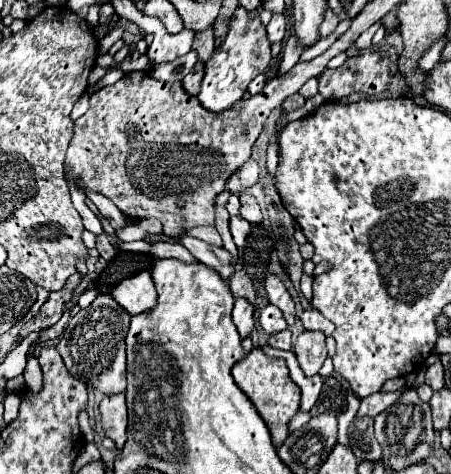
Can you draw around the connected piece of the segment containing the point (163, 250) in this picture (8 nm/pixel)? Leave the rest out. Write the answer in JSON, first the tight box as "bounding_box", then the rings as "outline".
{"bounding_box":[151,241,195,265],"outline":[[[157,241],[157,243],[153,243],[151,255],[159,257],[159,259],[179,259],[187,265],[195,263],[195,257],[181,243],[175,243],[175,241]]]}

